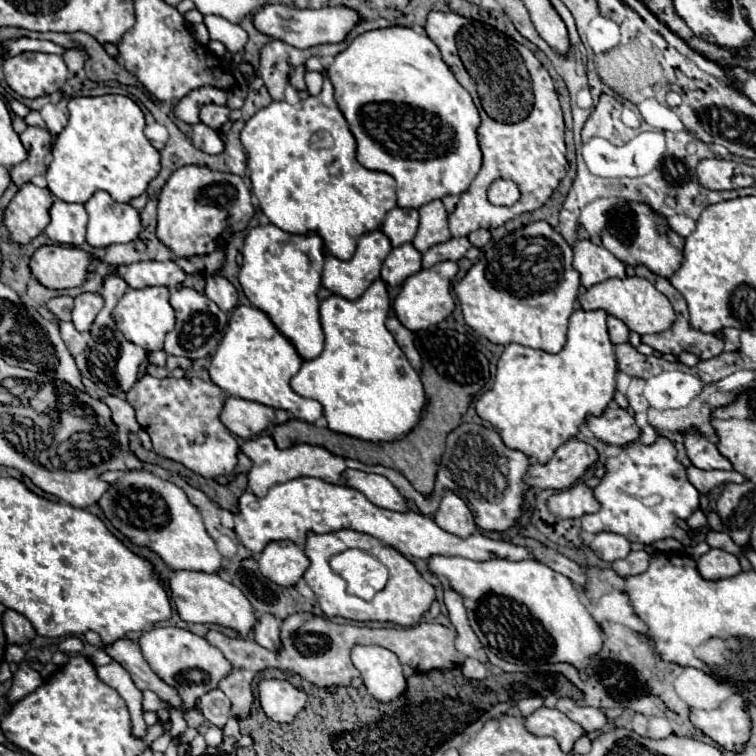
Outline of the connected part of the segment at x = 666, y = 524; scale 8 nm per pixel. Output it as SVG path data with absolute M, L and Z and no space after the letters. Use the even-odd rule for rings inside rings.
M656 437L652 445L628 443L620 447L618 455L608 457L604 463L604 477L594 489L594 497L600 503L600 511L594 515L584 515L580 519L582 531L596 535L602 531L612 531L624 535L628 541L640 541L644 545L660 541L666 537L678 539L682 545L690 545L690 535L686 529L676 525L676 519L688 519L700 505L698 489L686 479L684 465L676 459L676 447L666 437ZM650 495L662 495L662 503L646 507L640 499Z

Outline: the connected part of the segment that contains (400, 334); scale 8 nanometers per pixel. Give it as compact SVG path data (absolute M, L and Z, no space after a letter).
M390 317L390 319L386 321L386 327L388 327L388 331L394 335L394 339L396 339L396 343L400 345L400 349L404 351L404 355L408 357L410 365L420 373L420 369L422 369L422 361L420 361L420 353L418 353L416 347L414 347L412 331L408 331L396 317Z

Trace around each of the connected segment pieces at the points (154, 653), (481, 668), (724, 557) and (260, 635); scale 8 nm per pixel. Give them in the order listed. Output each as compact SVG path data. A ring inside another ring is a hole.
M180 627L150 629L150 631L142 633L142 637L138 639L138 647L140 647L144 659L148 661L150 669L158 677L162 677L162 681L166 681L168 685L174 685L178 689L178 693L182 693L186 705L190 705L190 701L196 701L198 697L202 697L206 691L216 689L220 679L230 673L230 663L216 647L212 647L204 637L198 637Z
M466 659L462 663L460 671L462 671L462 677L464 679L484 679L488 675L486 665L482 665L480 661L474 661L474 659Z
M710 549L706 555L698 559L698 571L702 577L710 581L726 579L740 573L740 561L736 555L724 549Z
M262 615L258 617L258 625L254 627L254 641L266 649L278 651L282 647L280 643L280 623L276 617Z

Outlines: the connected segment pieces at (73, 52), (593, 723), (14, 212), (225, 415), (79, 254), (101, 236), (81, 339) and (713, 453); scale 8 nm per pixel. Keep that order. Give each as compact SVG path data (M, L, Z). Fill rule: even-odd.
M68 49L64 53L64 63L70 73L78 73L84 67L84 61L86 61L86 53L82 49Z
M558 697L558 711L566 713L568 719L572 719L578 725L582 725L586 733L600 731L606 725L606 721L608 721L606 715L600 709L596 709L596 707L582 707L570 697Z
M24 183L12 197L4 215L4 225L8 227L12 241L30 243L36 235L40 235L50 223L48 211L52 203L54 195L50 189Z
M226 397L224 407L220 411L220 421L238 437L250 439L258 433L276 425L274 409L256 401Z
M44 245L30 259L32 275L50 289L78 287L90 275L94 257L78 247Z
M98 191L98 195L92 195L84 203L84 207L90 217L86 241L92 247L130 243L142 229L140 213L130 203L114 201L106 191Z
M58 321L58 325L60 325L60 337L66 343L66 347L70 349L72 357L82 353L86 349L86 343L88 343L88 333L76 331L72 321Z
M698 431L684 433L684 445L686 445L688 457L690 457L694 467L698 467L698 469L726 469L726 471L732 471L732 463L702 433L698 433Z

